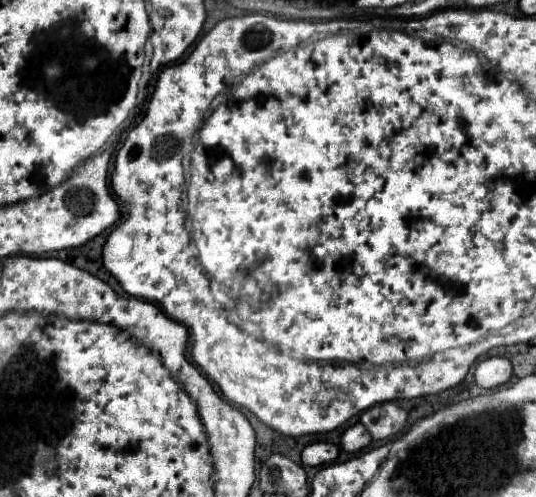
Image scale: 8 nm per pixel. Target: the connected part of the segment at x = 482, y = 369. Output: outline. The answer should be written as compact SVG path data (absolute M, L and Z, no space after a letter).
M487 357L475 369L475 381L483 389L505 385L511 379L511 361L505 357Z

